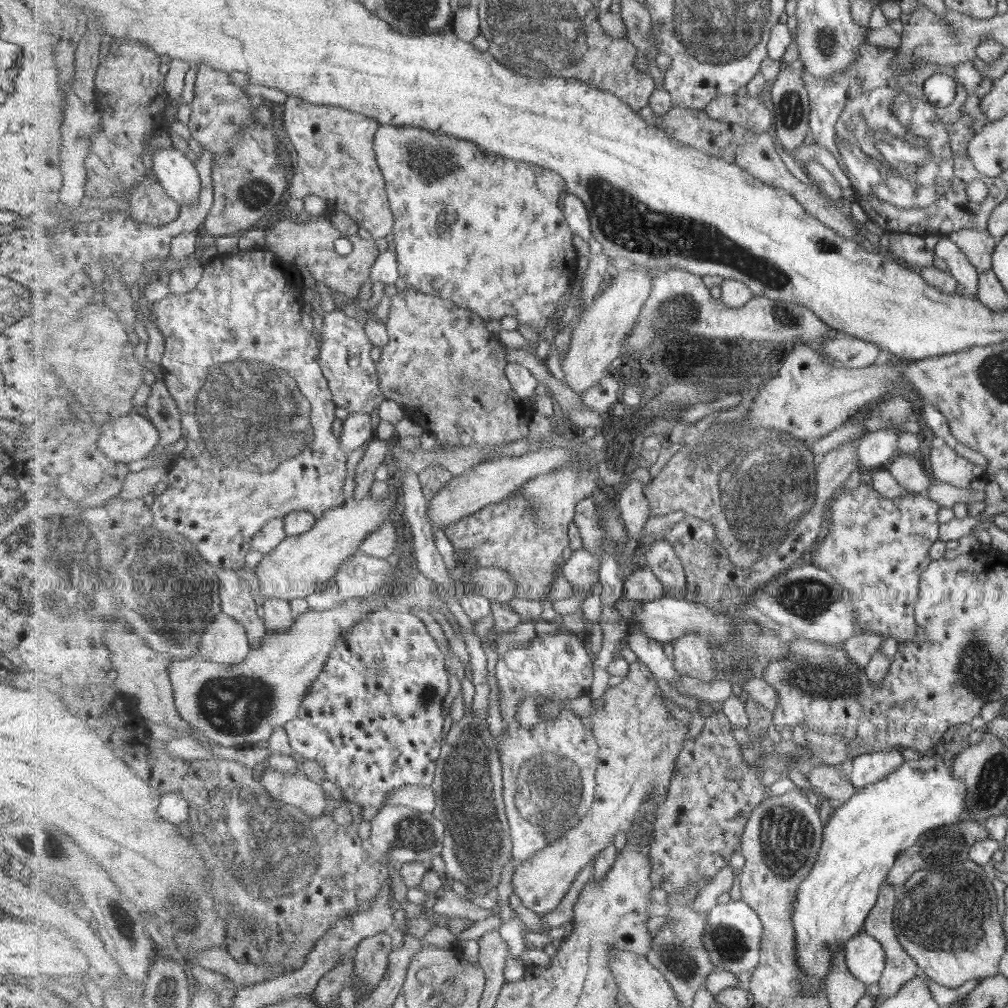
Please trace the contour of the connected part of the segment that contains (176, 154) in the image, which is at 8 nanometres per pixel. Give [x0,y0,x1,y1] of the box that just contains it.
[151,147,203,207]

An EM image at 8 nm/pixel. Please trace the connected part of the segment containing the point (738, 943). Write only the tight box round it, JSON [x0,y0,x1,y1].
[704,900,764,975]

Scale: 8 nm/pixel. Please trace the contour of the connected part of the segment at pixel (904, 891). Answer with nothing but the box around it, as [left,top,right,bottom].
[892,860,1005,988]

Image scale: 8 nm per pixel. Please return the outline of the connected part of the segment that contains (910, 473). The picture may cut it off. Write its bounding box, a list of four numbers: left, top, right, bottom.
[882,454,930,494]

